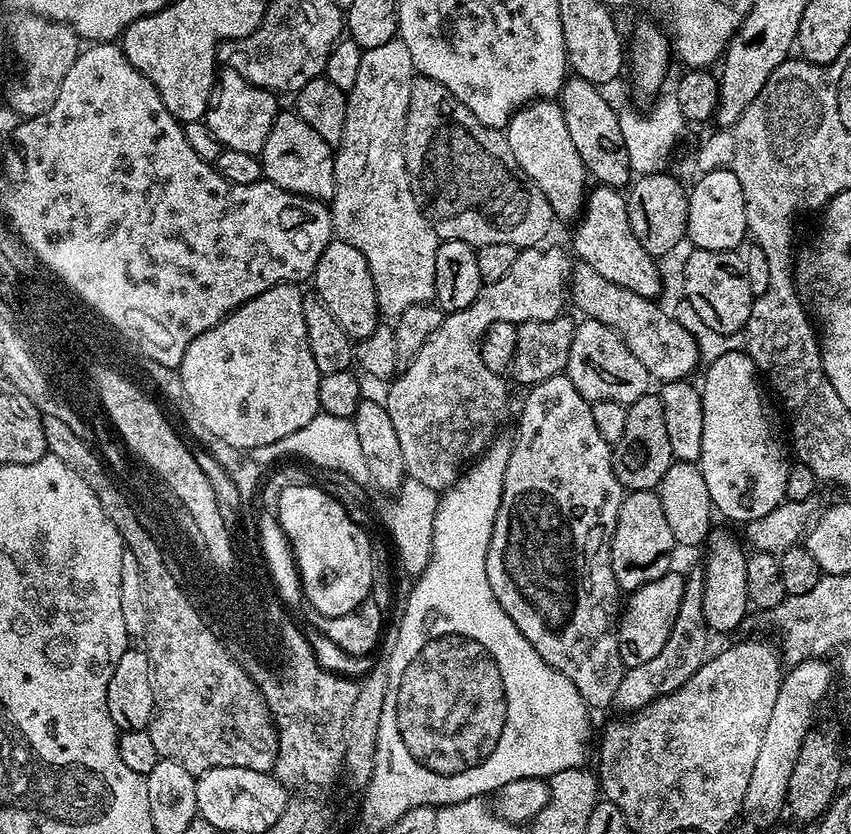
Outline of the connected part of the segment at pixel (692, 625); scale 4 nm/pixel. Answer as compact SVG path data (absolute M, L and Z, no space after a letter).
M696 570L684 576L682 606L678 606L678 618L674 618L674 626L670 626L670 638L666 638L666 646L662 646L662 650L658 650L658 654L654 654L650 662L624 669L622 682L618 682L618 694L614 694L612 699L612 704L620 707L624 714L637 713L647 704L678 690L708 659L710 629L702 610L703 589L703 571Z

